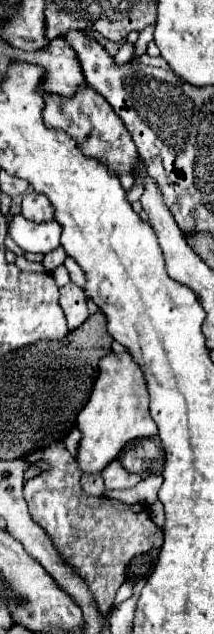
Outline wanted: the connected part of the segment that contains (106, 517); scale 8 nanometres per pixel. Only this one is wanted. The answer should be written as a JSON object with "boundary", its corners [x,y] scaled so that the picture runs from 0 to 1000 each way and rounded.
{"boundary":[[[290,694],[234,697],[196,710],[196,729],[224,732],[224,738],[112,763],[131,804],[150,817],[234,842],[252,861],[280,868],[308,886],[411,915],[467,965],[505,968],[551,927],[589,915],[598,886],[645,874],[748,864],[766,855],[757,836],[720,830],[673,795],[607,798],[495,782],[402,782],[374,770],[355,722]]]}

